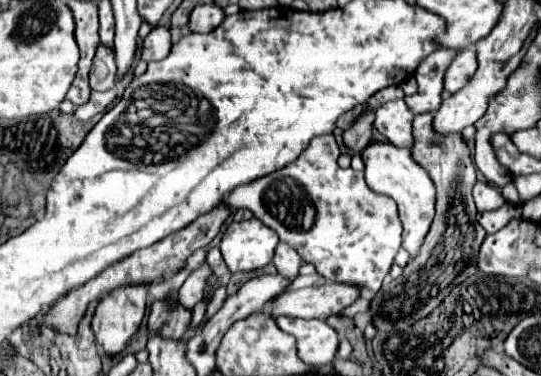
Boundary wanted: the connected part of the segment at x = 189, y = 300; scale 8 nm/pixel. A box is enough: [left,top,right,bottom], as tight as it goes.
[179,264,211,310]

